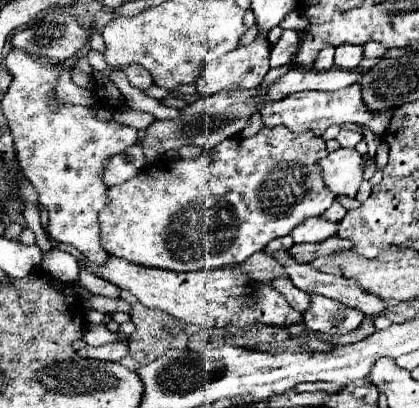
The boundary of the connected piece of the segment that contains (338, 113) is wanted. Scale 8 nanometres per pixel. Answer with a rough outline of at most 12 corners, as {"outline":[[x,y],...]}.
{"outline":[[361,86],[265,102],[265,126],[313,130],[367,124],[383,136],[391,110],[369,110]]}

